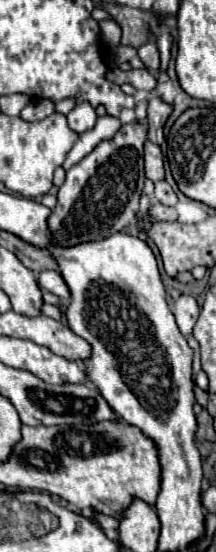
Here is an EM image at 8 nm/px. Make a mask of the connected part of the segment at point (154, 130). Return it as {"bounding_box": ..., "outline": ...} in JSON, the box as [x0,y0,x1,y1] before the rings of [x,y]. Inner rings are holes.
{"bounding_box":[147,96,173,145],"outline":[[[159,96],[149,100],[147,109],[147,124],[149,124],[149,140],[161,145],[164,141],[163,126],[173,110],[172,105],[165,104]]]}

